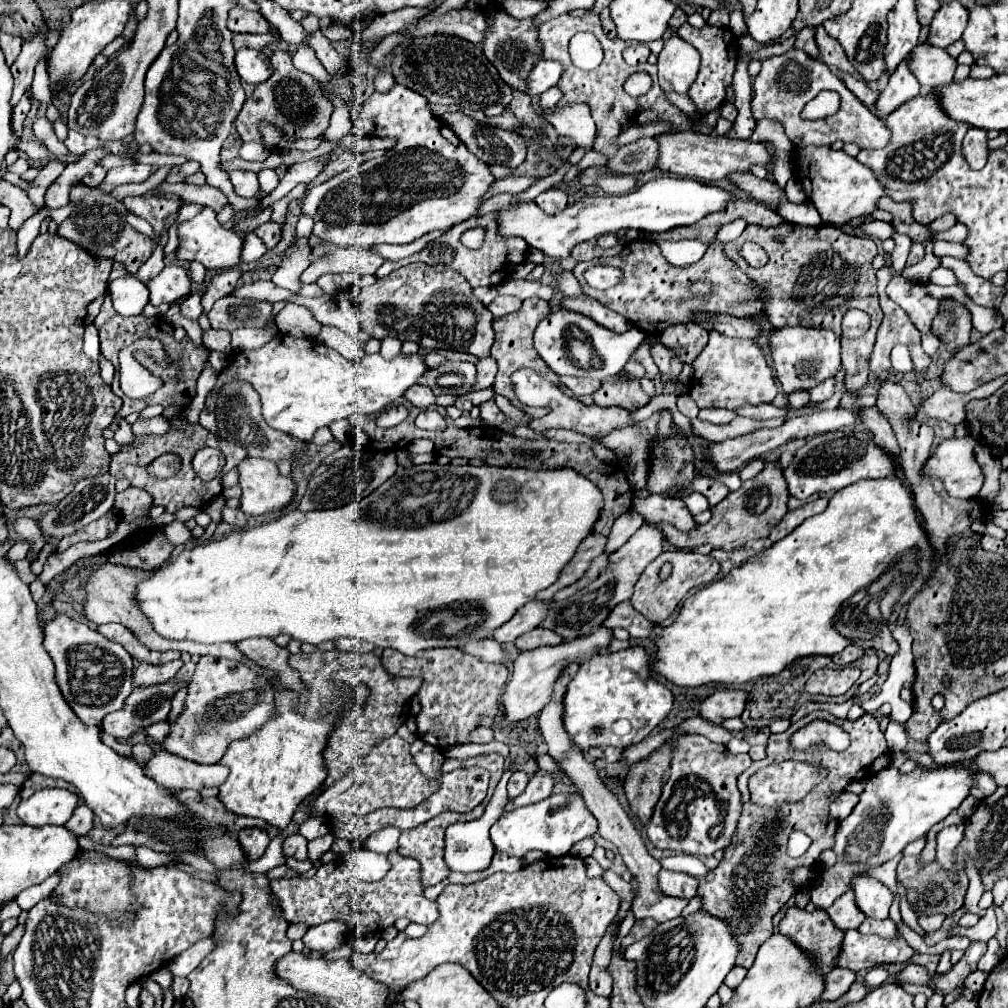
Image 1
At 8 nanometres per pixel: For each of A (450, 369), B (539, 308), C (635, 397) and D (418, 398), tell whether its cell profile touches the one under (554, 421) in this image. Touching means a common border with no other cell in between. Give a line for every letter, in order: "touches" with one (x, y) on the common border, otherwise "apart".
A: apart
B: touches (534, 371)
C: touches (614, 406)
D: apart

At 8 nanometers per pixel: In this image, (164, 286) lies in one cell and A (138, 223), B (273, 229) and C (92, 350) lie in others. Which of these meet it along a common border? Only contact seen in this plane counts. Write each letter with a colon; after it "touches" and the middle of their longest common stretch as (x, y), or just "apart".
A: apart
B: apart
C: apart

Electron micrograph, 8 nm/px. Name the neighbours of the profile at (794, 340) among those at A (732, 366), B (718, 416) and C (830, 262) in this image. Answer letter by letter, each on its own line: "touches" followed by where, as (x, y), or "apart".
A: touches (774, 374)
B: apart
C: touches (817, 328)

